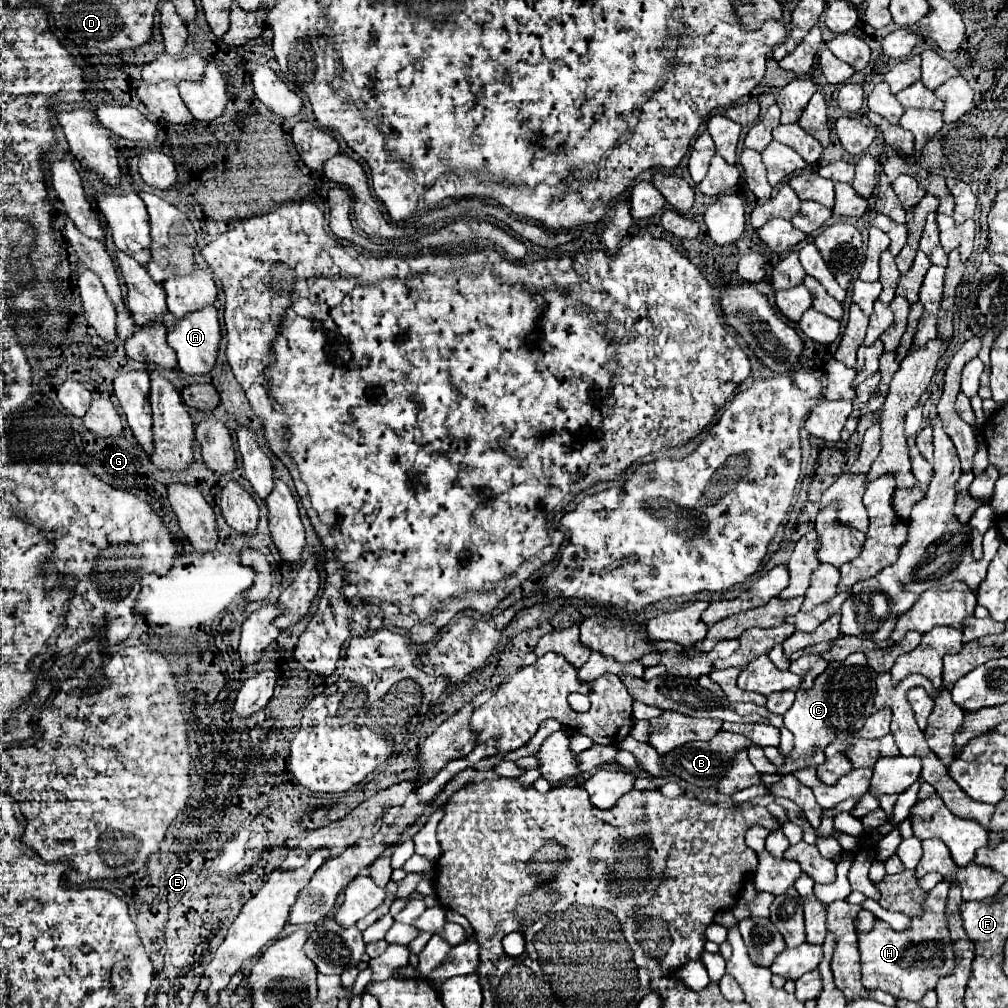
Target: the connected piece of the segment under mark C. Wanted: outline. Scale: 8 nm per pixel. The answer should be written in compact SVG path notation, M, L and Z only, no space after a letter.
M857 652L851 654L847 660L829 664L827 670L815 680L815 686L811 690L797 690L797 698L793 706L783 714L785 728L793 732L795 736L795 748L793 752L785 758L785 766L777 768L773 766L762 747L753 744L748 748L748 756L751 764L757 768L759 774L793 774L795 770L809 768L809 766L819 766L825 762L823 748L831 744L833 740L847 740L851 738L863 724L865 720L873 714L873 696L875 696L875 678L877 674L873 668L867 664L865 654Z

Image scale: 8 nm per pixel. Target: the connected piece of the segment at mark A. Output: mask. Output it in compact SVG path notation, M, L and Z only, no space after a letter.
M209 306L209 308L203 308L201 312L193 312L193 314L181 318L181 320L177 320L175 328L167 334L167 342L177 352L177 366L185 374L195 374L195 376L209 374L215 366L217 350L219 350L219 342L221 342L217 308Z

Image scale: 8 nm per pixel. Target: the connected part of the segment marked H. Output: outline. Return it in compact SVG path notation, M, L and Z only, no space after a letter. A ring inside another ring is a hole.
M939 882L925 898L923 914L911 918L907 930L895 932L889 924L877 920L871 932L859 934L861 972L863 972L863 986L867 990L883 990L893 994L895 998L919 1002L925 992L935 988L941 976L953 972L955 956L945 916L947 890L949 882Z

